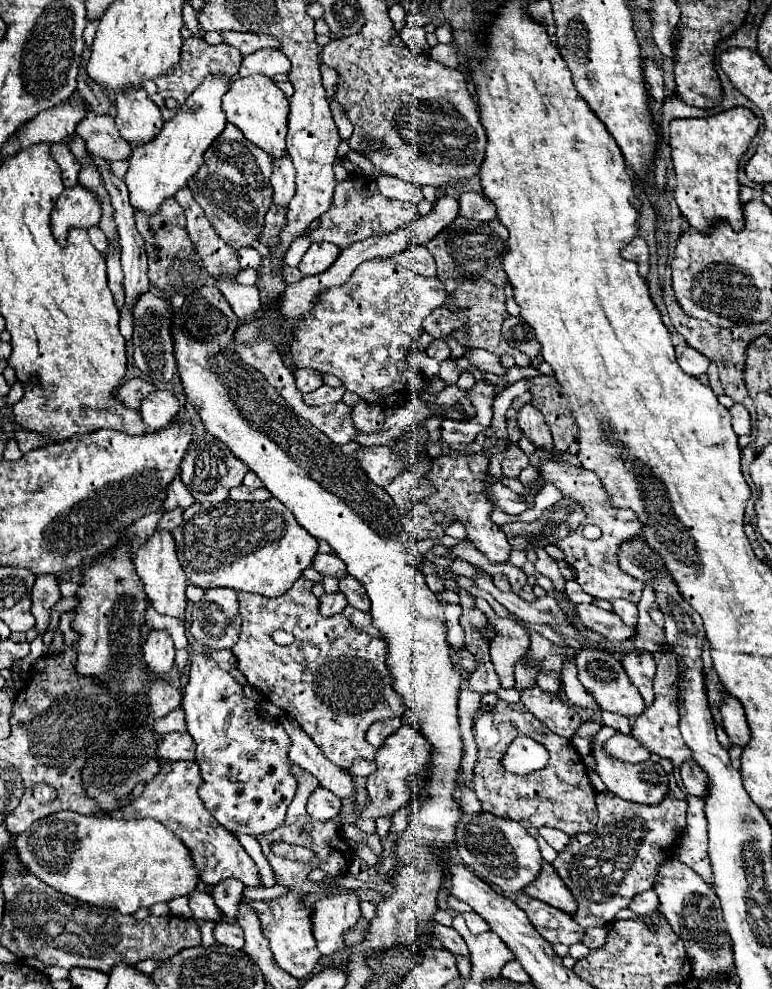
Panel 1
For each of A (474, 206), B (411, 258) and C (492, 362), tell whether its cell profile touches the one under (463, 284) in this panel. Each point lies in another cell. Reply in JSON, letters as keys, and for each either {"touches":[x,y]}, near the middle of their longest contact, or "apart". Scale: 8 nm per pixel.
{"A":{"touches":[477,220]},"B":{"touches":[434,264]},"C":{"touches":[484,349]}}

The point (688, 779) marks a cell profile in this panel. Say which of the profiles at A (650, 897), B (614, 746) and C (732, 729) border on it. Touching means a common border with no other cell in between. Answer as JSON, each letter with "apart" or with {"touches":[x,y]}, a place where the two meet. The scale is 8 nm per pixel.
{"A":"apart","B":"apart","C":"apart"}

